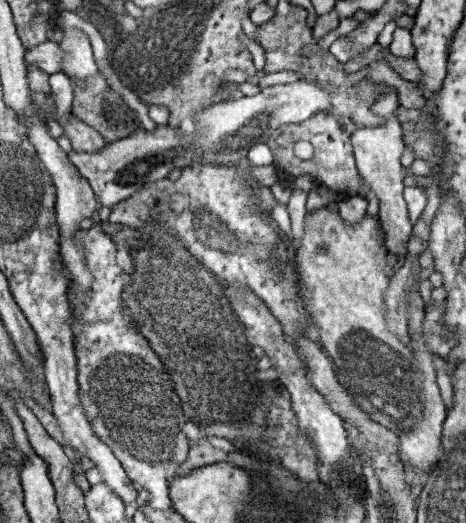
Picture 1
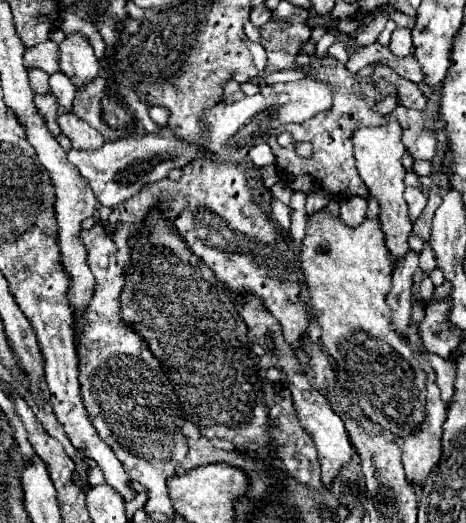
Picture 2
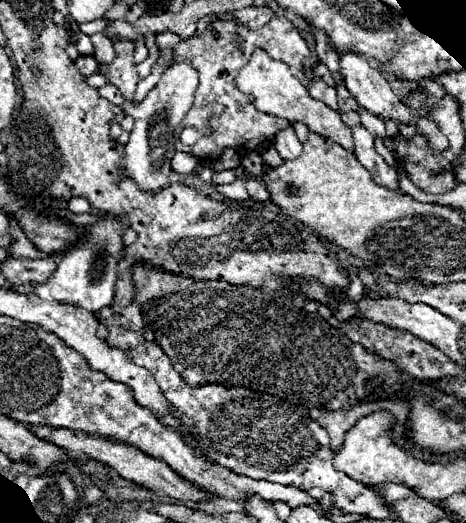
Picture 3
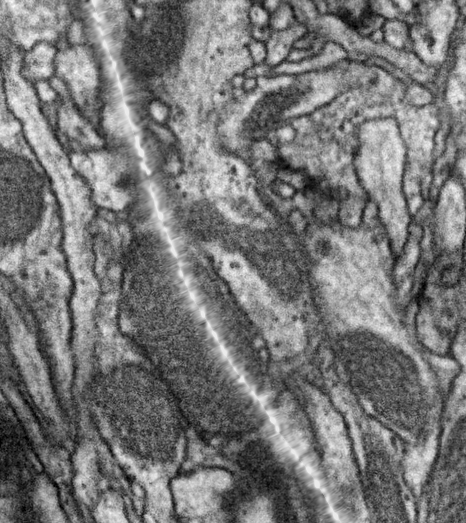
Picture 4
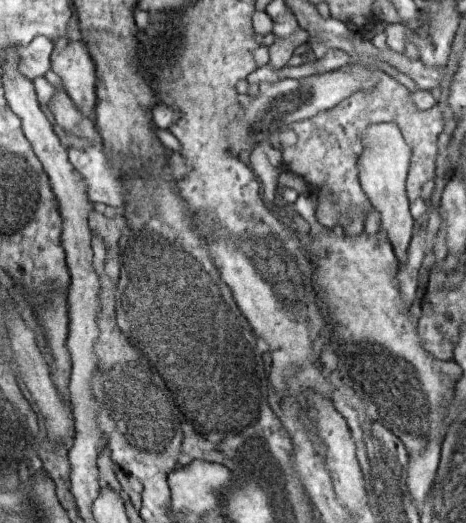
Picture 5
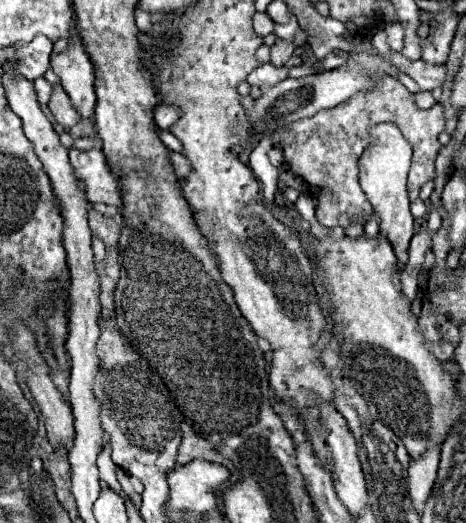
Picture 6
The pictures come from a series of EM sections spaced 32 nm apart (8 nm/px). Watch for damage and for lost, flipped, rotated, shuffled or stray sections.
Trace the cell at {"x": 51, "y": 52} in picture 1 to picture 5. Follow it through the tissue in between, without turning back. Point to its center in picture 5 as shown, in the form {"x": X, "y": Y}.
{"x": 34, "y": 62}

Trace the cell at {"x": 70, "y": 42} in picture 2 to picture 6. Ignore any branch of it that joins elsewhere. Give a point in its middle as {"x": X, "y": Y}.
{"x": 74, "y": 68}

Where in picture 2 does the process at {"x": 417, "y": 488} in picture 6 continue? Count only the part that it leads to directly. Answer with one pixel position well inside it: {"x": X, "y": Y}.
{"x": 421, "y": 452}

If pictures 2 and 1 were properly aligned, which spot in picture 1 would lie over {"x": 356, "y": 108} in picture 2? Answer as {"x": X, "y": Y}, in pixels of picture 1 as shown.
{"x": 356, "y": 108}

